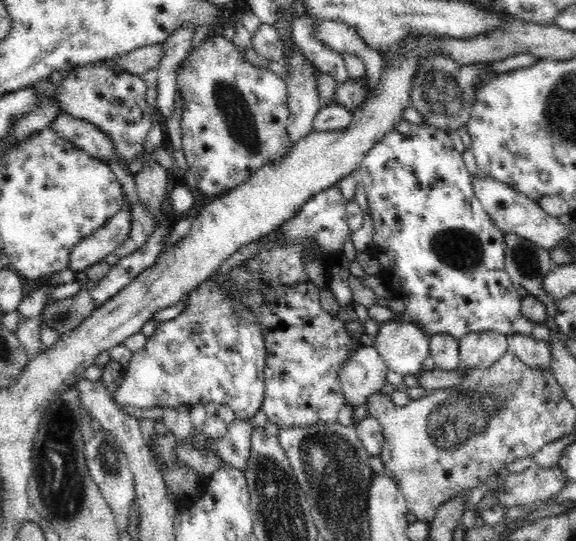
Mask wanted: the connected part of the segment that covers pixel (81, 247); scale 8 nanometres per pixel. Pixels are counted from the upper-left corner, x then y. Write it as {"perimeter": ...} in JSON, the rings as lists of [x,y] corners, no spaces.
{"perimeter":[[[124,204],[98,231],[72,247],[68,268],[76,273],[104,260],[130,233],[130,223],[132,210],[130,204]]]}

